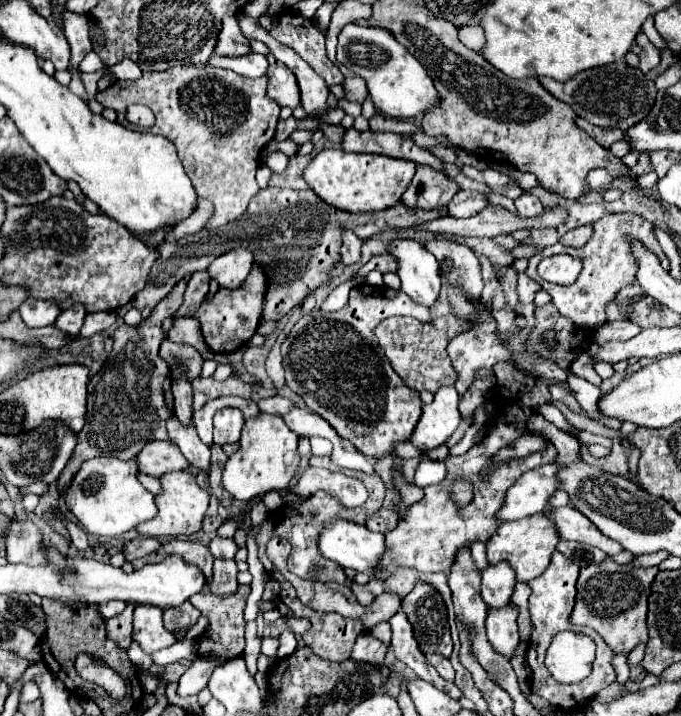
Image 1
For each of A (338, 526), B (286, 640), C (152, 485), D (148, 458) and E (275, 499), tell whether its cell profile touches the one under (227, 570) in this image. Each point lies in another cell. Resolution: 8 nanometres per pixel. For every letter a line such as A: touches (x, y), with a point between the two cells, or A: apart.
A: apart
B: apart
C: apart
D: apart
E: apart

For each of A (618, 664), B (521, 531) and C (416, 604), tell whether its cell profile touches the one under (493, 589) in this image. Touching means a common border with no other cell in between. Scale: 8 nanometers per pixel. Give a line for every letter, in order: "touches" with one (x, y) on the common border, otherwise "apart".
A: apart
B: touches (510, 564)
C: apart

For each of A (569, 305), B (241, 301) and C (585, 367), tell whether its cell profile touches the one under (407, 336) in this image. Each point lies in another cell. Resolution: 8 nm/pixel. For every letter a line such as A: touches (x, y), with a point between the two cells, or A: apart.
A: apart
B: apart
C: apart

